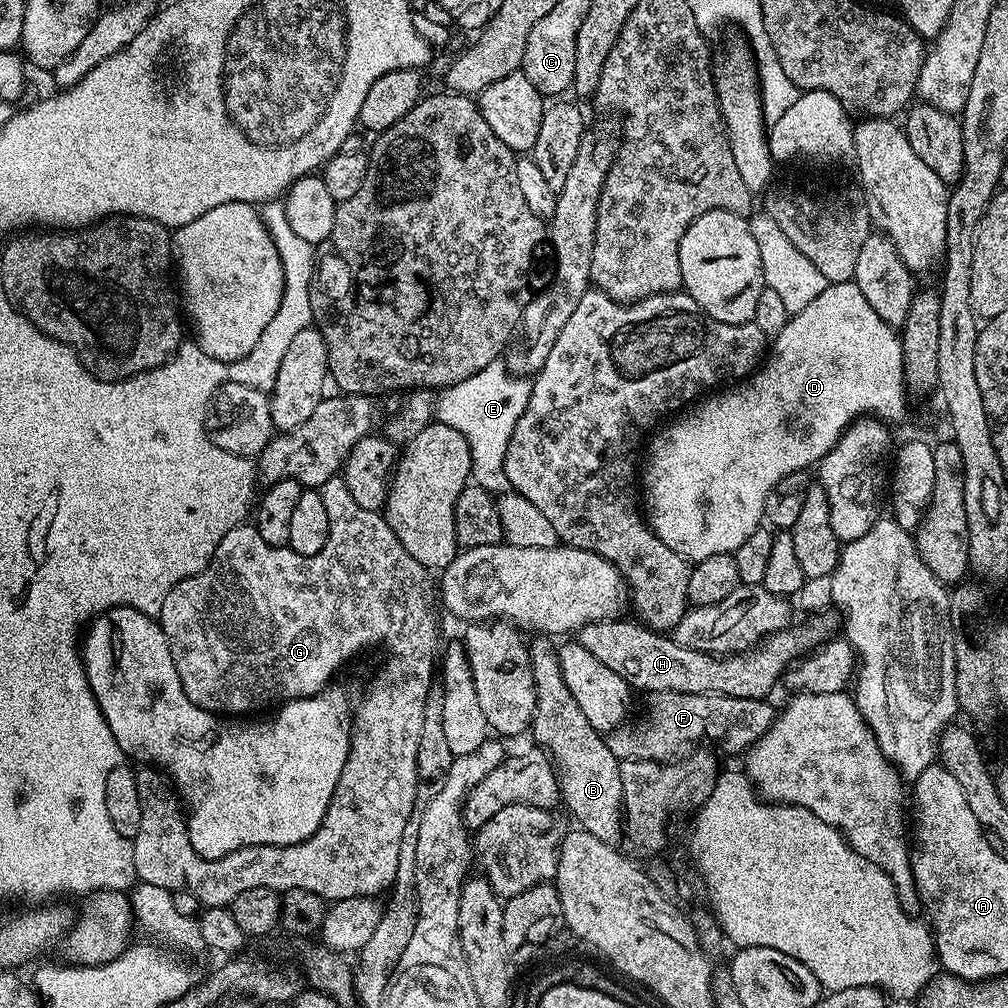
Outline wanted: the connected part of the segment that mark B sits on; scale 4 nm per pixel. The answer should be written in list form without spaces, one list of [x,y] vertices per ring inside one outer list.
[[[536,638],[528,644],[530,654],[530,670],[534,670],[534,690],[536,691],[536,705],[534,706],[534,718],[530,736],[543,751],[547,752],[553,765],[558,769],[560,781],[560,793],[563,807],[572,811],[572,816],[577,820],[583,831],[594,834],[602,842],[610,845],[617,843],[616,839],[622,836],[622,813],[624,812],[624,799],[622,798],[622,774],[620,762],[610,754],[610,746],[607,739],[590,726],[590,718],[582,714],[574,694],[570,694],[570,686],[562,678],[562,666],[560,665],[560,653],[557,645],[548,638]]]

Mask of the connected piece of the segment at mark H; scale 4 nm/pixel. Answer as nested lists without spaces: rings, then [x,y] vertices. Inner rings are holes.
[[[825,610],[809,615],[808,620],[793,623],[781,632],[770,634],[760,641],[755,648],[735,656],[711,656],[698,650],[683,648],[671,635],[656,632],[635,619],[599,620],[581,628],[578,642],[602,666],[610,666],[629,688],[645,688],[648,694],[658,692],[681,692],[682,694],[702,694],[711,692],[718,696],[750,698],[763,700],[768,691],[776,684],[776,679],[783,677],[794,662],[816,651],[821,644],[827,644],[838,632],[838,616],[832,610]]]

